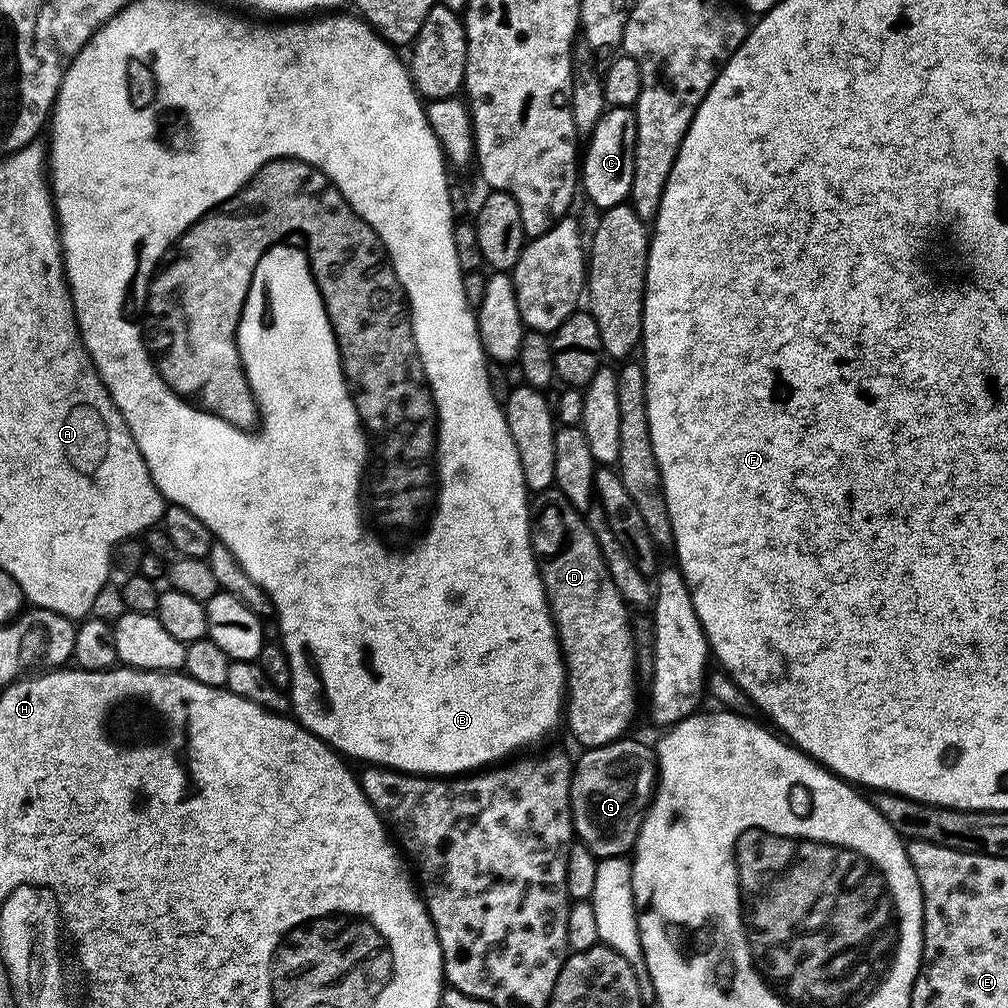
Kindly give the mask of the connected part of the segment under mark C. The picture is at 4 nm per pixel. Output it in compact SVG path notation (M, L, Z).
M609 107L604 117L594 126L592 135L587 137L588 149L583 149L582 163L578 168L578 180L582 192L588 195L596 210L613 208L625 203L632 195L634 182L634 158L636 157L636 135L638 122L632 108Z

